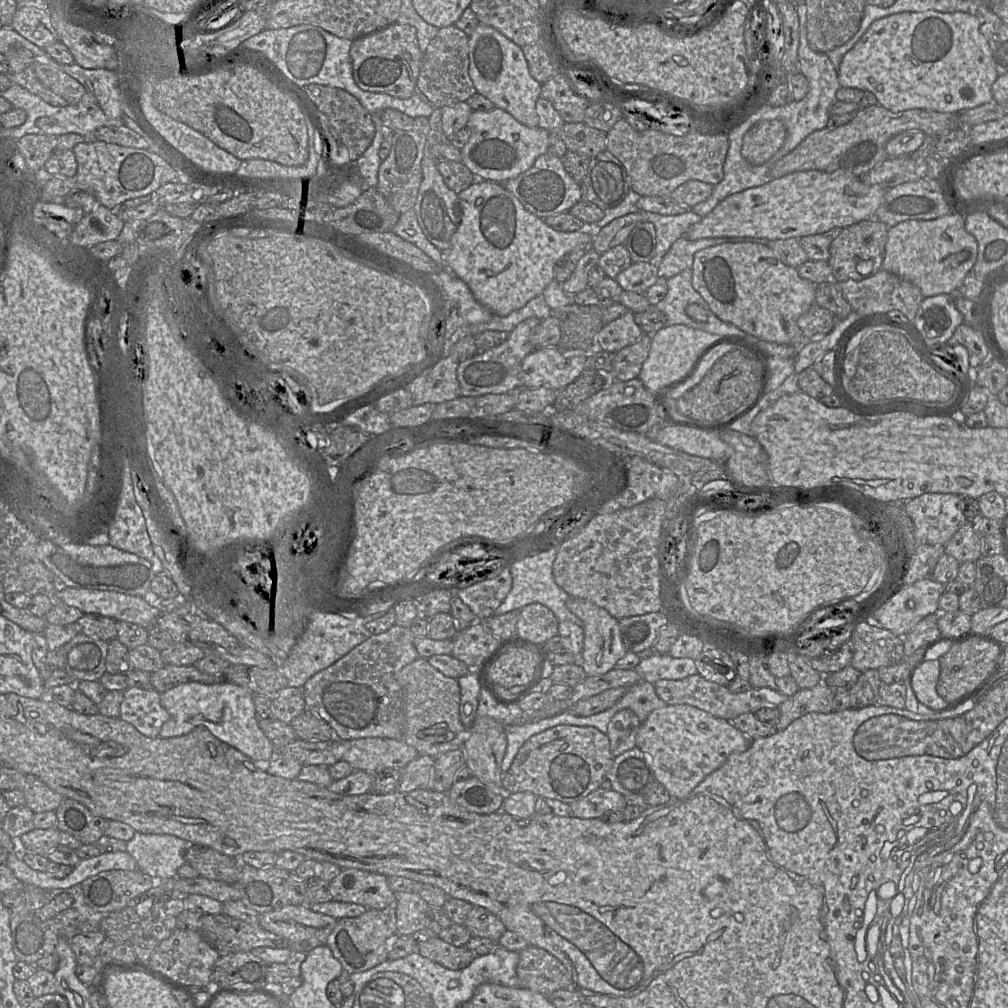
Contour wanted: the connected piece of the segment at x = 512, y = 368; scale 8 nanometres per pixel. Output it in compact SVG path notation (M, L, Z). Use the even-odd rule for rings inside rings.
M537 318L522 321L508 334L508 338L502 344L460 362L457 368L460 396L501 394L523 387L520 386L521 363L534 350L531 334L540 321Z

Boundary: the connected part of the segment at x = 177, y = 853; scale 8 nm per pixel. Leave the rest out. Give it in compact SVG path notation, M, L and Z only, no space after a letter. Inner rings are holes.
M137 831L126 843L126 851L135 859L138 869L155 881L175 879L178 869L186 863L185 853L192 845L173 835Z

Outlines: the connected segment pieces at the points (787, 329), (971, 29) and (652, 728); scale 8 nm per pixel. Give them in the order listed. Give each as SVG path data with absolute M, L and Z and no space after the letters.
M753 242L724 243L697 251L692 266L692 286L721 320L747 334L777 344L801 347L806 339L798 327L799 317L815 304L816 284L800 277L798 270L785 265L766 245Z
M934 10L925 12L900 12L875 20L844 55L838 69L838 81L841 87L867 90L875 95L878 105L891 112L901 112L910 109L927 109L943 113L960 113L966 109L975 108L993 100L992 85L998 78L989 44L980 32L980 22L976 14L964 12L942 13Z
M667 705L652 711L641 723L636 737L638 747L650 759L655 779L669 792L672 800L684 800L712 772L720 768L732 754L749 749L751 740L731 721L715 717L691 705Z

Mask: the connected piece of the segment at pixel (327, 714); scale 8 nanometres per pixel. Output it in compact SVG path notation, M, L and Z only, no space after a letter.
M393 625L387 631L372 635L331 666L312 676L302 691L306 709L324 720L339 740L390 738L402 740L405 731L403 690L398 681L400 671L419 658L410 627Z

